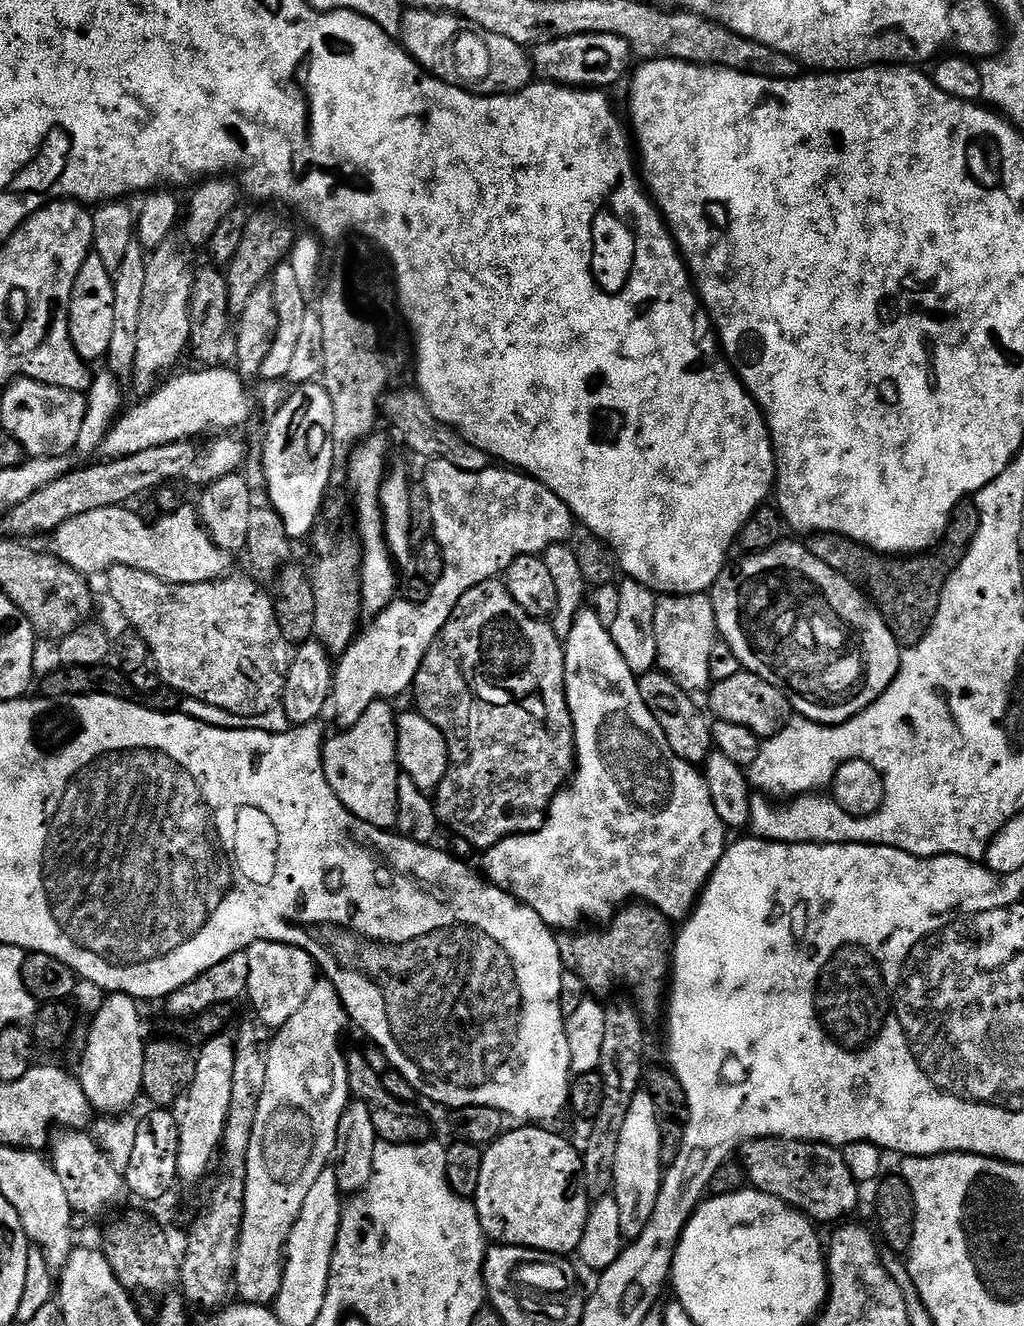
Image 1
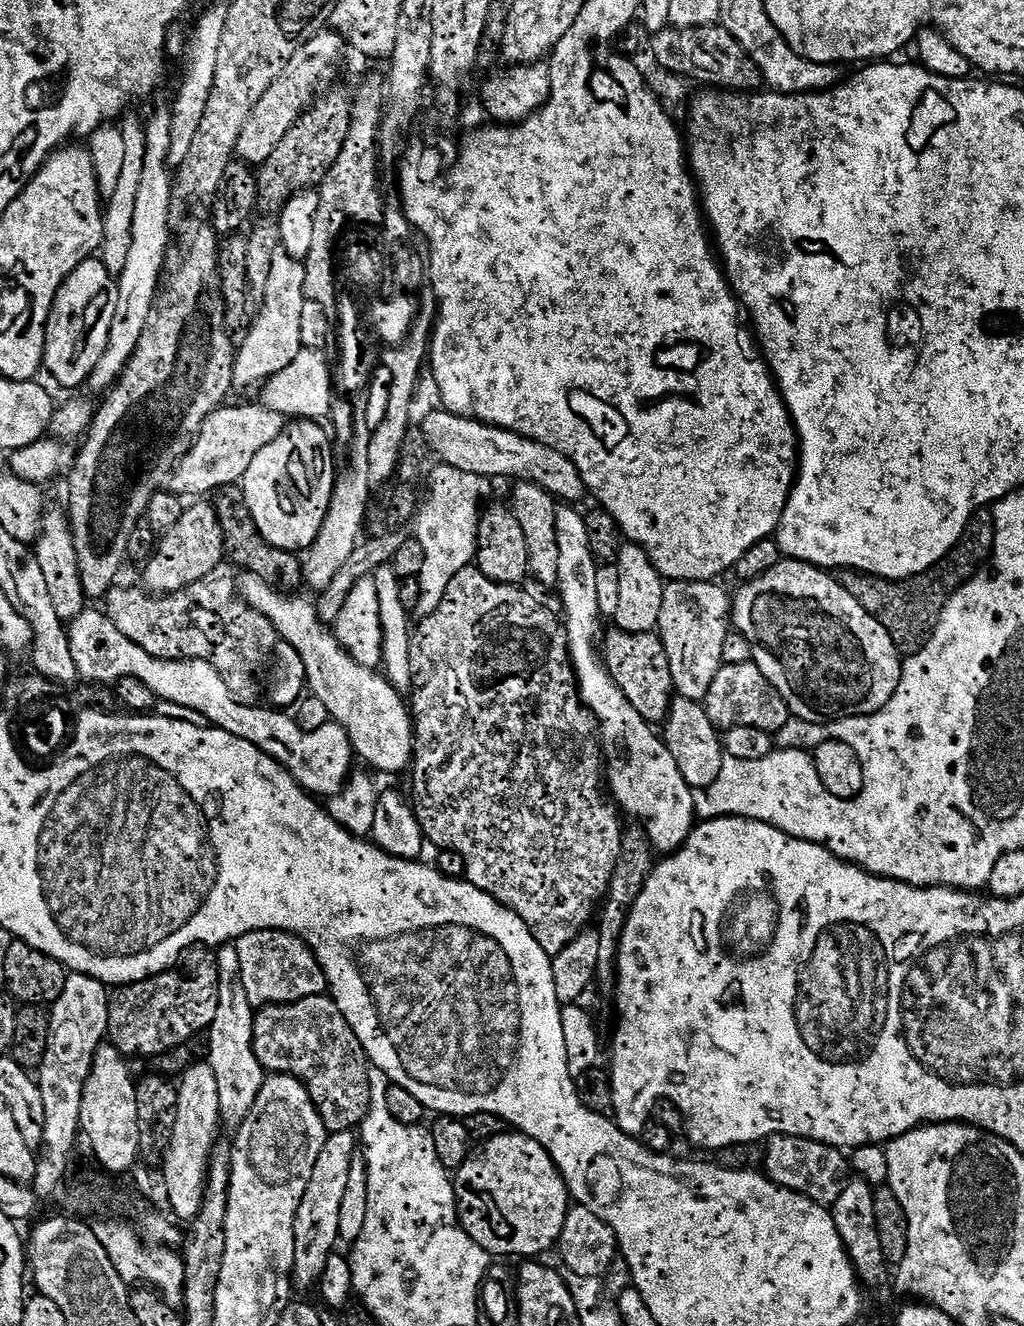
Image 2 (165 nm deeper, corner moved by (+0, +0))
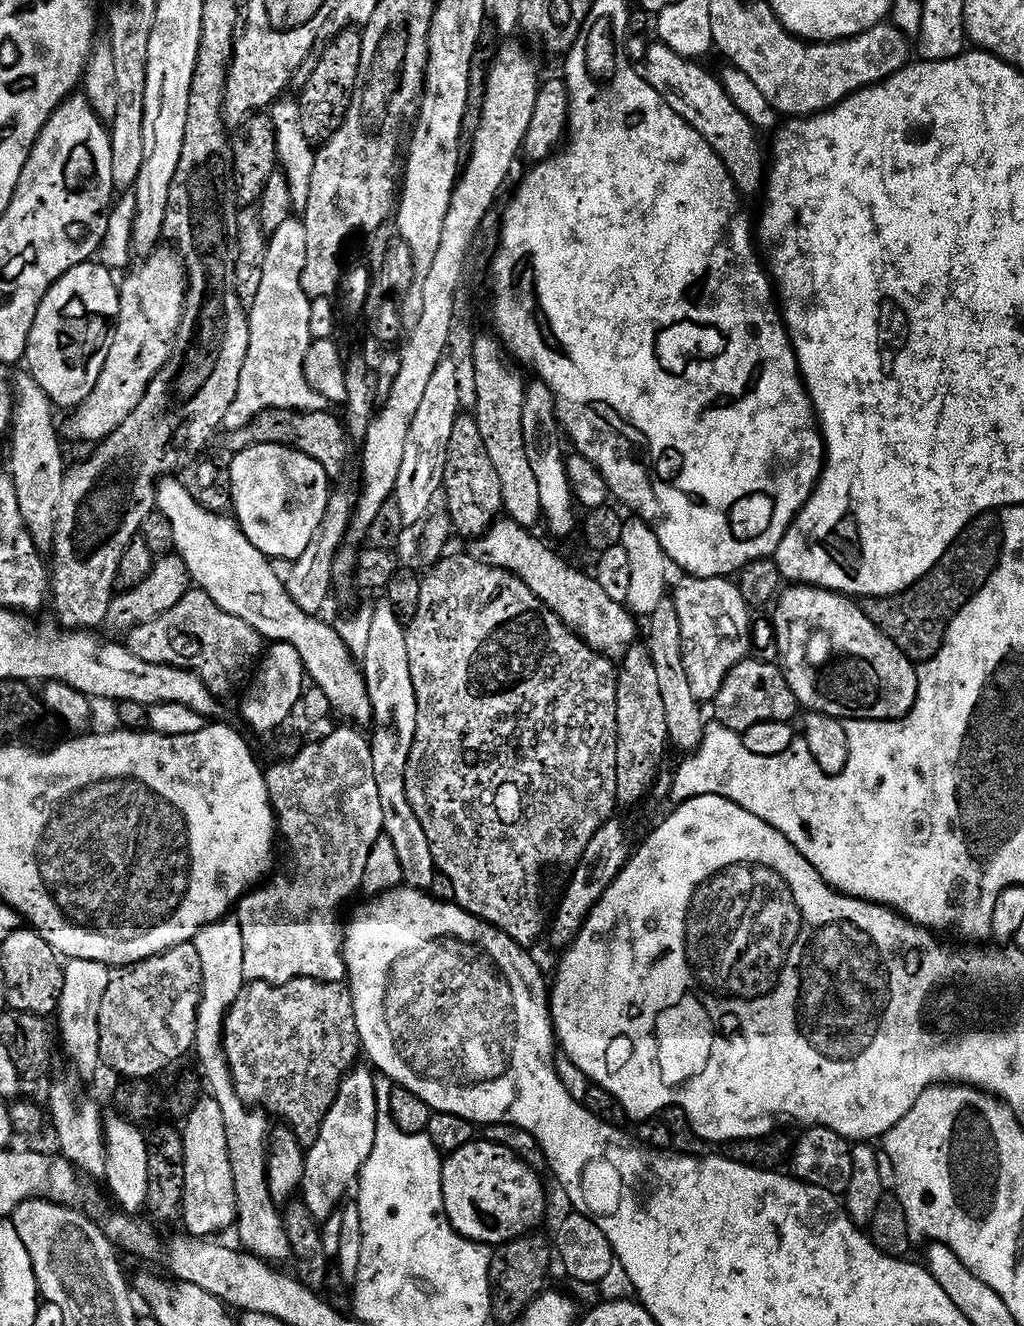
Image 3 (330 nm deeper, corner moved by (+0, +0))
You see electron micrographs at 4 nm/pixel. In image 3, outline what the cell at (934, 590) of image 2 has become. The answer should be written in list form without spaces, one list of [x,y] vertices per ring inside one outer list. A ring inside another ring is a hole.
[[[992,514],[975,516],[964,528],[963,537],[941,555],[939,564],[927,576],[917,579],[915,584],[897,596],[865,599],[862,604],[864,613],[909,660],[915,662],[919,657],[929,656],[940,645],[940,637],[945,637],[948,616],[952,616],[952,612],[964,604],[967,596],[972,596],[975,588],[984,584],[984,576],[988,576],[992,563],[1000,559],[1003,546],[1001,521]]]

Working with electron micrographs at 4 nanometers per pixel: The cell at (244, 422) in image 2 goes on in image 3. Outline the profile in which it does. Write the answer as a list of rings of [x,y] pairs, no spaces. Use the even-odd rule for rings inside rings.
[[[268,411],[263,412],[254,422],[253,428],[233,432],[229,437],[232,449],[240,451],[249,448],[255,441],[259,444],[285,443],[289,447],[295,447],[306,454],[307,457],[318,461],[329,479],[336,480],[340,477],[347,464],[350,454],[350,439],[345,425],[330,414],[331,411],[293,413],[290,411]],[[256,432],[256,436],[253,434]]]

